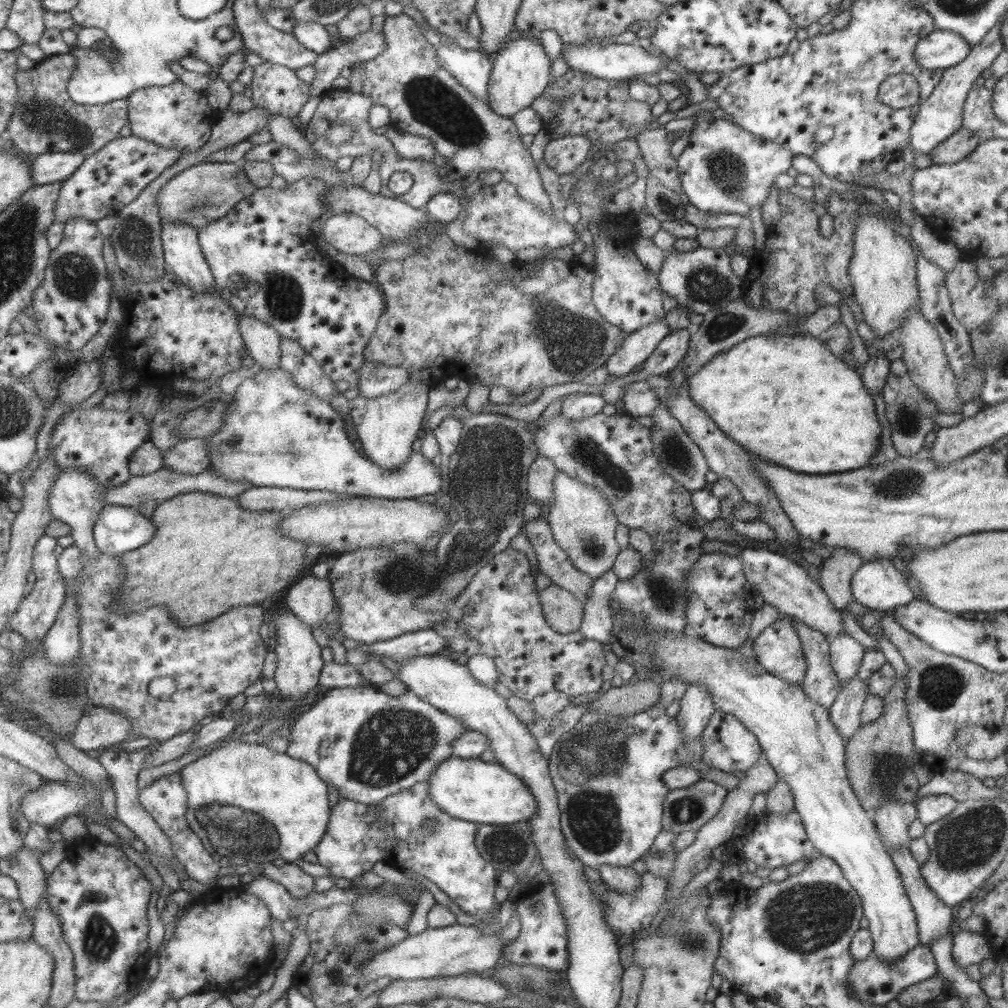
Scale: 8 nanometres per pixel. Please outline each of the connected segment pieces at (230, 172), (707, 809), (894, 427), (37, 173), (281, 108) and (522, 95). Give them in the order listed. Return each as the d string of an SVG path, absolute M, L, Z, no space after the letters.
M201 161L167 180L155 198L161 222L179 220L197 230L217 218L223 218L229 208L253 195L255 190L238 163Z
M700 779L687 788L672 788L661 803L660 825L675 835L696 831L705 824L722 805L727 790Z
M901 358L890 360L889 366L881 396L884 400L885 416L890 426L891 442L898 455L911 457L921 450L927 432L935 425L930 416L939 412L934 402L925 398L911 382Z
M54 152L33 155L31 180L33 185L63 182L74 175L85 158L78 152Z
M263 62L252 69L252 77L245 90L249 94L253 106L260 106L270 114L280 114L294 120L299 109L310 98L310 84L299 80L293 70L280 64Z
M520 35L504 43L504 47L491 57L492 69L486 88L486 103L499 116L511 118L519 110L527 108L538 96L541 96L551 80L551 63L543 52L538 39L533 43L531 39Z

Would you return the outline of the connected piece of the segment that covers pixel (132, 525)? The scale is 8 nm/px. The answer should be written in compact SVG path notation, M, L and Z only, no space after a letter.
M103 505L92 528L99 553L121 555L135 550L151 540L154 528L149 518L141 515L135 506Z

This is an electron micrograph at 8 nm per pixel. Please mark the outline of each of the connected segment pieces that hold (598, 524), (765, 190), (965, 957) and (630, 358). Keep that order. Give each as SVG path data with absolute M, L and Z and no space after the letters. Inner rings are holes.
M561 471L553 475L551 492L552 501L548 506L543 506L547 511L546 523L555 542L567 555L572 565L591 579L611 569L620 551L613 537L618 522L603 493L599 492L595 485L585 484Z
M696 111L688 119L694 122L693 130L687 137L687 145L683 147L681 155L676 159L682 194L685 194L687 201L703 213L739 214L745 218L751 208L762 207L769 193L775 189L773 186L775 177L791 168L793 157L791 152L783 145L772 140L763 140L743 130L728 118L712 116L711 111Z
M960 930L952 938L952 953L955 966L963 968L968 964L978 964L983 958L995 960L992 946L984 934Z
M664 318L628 333L615 352L607 358L604 367L608 374L620 377L629 374L651 354L657 343L668 333Z

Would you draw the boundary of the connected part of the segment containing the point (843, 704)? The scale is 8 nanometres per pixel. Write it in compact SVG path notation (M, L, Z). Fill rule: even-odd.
M855 676L840 690L833 704L829 706L828 718L842 739L851 738L859 730L861 726L859 713L861 713L867 695L867 682Z

